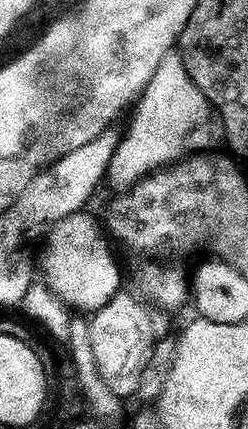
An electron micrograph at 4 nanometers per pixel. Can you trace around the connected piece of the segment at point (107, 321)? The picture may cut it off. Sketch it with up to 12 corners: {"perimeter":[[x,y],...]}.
{"perimeter":[[125,292],[88,318],[96,368],[137,395],[156,343],[147,303]]}

